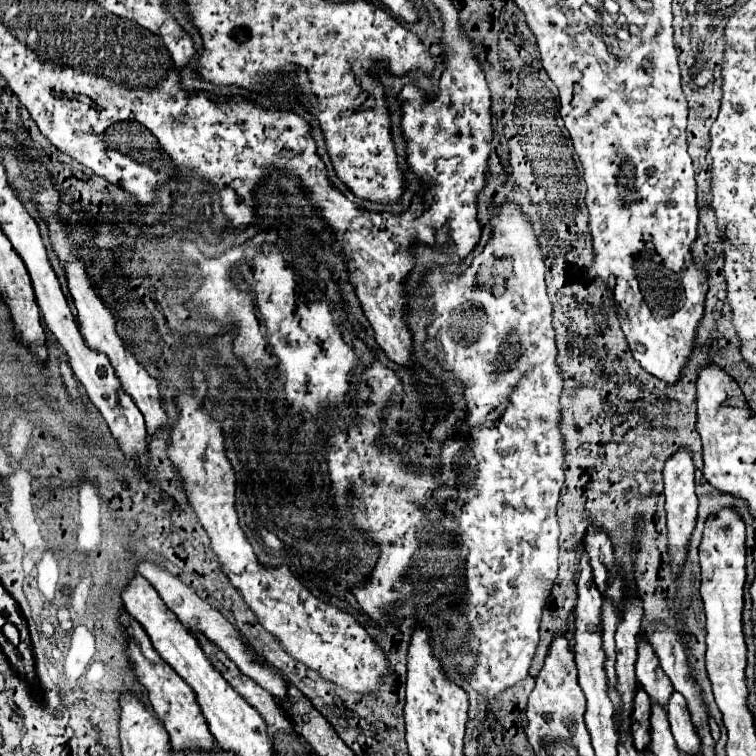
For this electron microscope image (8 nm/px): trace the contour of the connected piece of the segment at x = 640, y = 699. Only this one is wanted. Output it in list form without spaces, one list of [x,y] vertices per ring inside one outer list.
[[[637,686],[635,708],[633,708],[633,714],[631,714],[631,734],[633,734],[633,740],[635,740],[637,752],[647,750],[647,742],[651,738],[651,734],[647,734],[647,730],[651,730],[649,716],[651,716],[651,700],[645,694],[645,690],[641,686]]]

